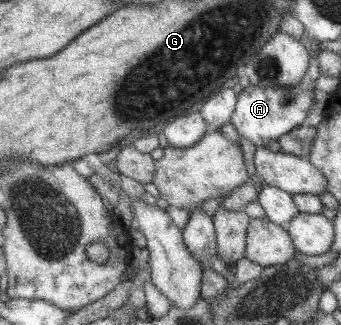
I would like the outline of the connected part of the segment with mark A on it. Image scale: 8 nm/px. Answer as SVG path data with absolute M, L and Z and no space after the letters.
M304 74L296 85L288 87L246 86L237 95L229 122L238 131L240 137L248 139L255 147L267 147L270 141L277 141L280 136L297 128L308 116L308 111L314 104L314 85L315 81Z

